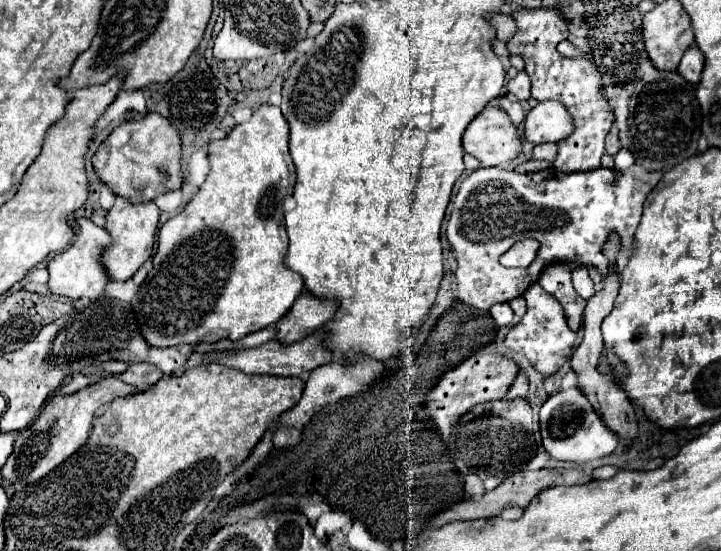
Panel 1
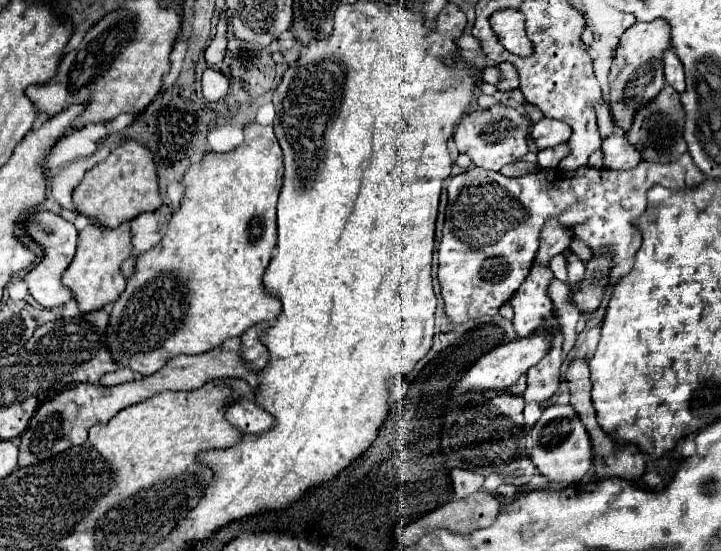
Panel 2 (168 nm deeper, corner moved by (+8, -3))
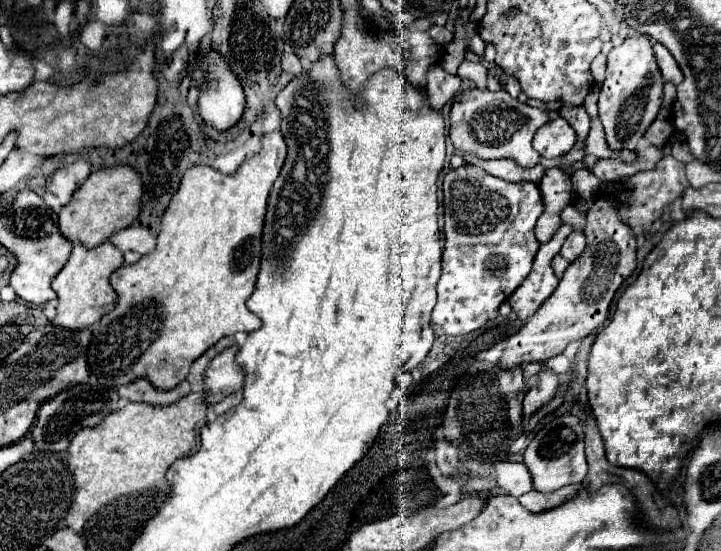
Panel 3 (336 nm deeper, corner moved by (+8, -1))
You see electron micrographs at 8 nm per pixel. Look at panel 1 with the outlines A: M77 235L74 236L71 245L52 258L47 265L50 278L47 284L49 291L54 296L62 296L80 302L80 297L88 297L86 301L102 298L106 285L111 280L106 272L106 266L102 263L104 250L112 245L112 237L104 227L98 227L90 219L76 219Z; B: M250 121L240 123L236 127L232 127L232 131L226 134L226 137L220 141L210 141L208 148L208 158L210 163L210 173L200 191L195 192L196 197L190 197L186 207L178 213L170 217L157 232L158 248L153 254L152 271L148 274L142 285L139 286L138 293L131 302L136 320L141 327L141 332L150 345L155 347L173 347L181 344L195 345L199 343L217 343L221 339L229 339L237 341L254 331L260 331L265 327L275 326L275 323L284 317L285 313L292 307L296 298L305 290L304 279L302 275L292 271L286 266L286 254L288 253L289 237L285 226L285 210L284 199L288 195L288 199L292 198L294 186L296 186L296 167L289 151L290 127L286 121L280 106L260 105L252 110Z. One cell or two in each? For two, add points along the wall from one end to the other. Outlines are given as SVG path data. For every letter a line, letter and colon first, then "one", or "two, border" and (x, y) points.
A: one
B: one

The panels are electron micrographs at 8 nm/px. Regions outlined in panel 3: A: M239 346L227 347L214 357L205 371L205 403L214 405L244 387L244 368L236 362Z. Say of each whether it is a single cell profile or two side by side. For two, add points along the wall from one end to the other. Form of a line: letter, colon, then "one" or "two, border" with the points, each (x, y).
A: one

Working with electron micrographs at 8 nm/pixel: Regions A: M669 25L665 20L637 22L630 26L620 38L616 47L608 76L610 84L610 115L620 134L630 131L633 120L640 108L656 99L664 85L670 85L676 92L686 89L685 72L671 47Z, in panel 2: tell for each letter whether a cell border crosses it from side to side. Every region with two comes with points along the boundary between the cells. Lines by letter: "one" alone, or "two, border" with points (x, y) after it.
A: two, border (671, 47), (668, 47), (662, 56), (664, 81), (666, 83)

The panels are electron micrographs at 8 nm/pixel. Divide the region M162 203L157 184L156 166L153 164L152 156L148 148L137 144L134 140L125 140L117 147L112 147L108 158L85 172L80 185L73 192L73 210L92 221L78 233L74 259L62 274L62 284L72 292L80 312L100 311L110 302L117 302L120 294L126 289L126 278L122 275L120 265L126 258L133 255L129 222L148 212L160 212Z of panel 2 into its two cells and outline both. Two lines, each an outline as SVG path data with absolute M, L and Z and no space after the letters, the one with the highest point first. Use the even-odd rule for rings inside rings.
M125 140L112 147L108 158L85 172L80 185L73 192L73 210L107 229L129 223L148 212L160 212L162 203L152 156L148 148L134 140Z
M91 221L78 233L75 256L62 274L62 284L72 292L80 312L100 311L110 302L117 302L120 294L126 289L126 278L122 275L120 265L131 255L133 248L129 223L107 229Z

